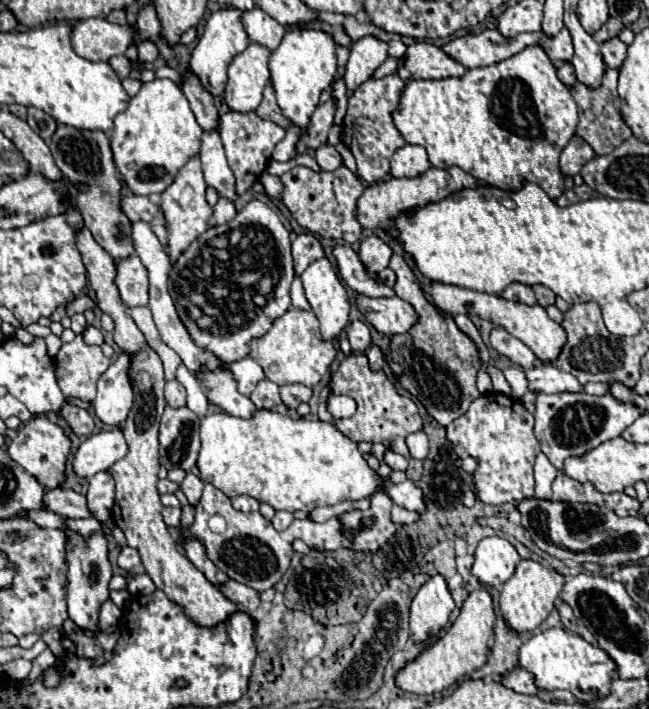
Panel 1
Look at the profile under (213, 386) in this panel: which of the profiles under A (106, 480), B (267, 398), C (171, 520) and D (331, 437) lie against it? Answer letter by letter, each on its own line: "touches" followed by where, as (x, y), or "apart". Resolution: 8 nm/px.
A: apart
B: touches (253, 402)
C: apart
D: touches (238, 416)

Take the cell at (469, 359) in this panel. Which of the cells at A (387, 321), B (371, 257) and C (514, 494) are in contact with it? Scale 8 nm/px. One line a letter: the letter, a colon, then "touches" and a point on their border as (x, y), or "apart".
A: touches (412, 308)
B: touches (390, 259)
C: touches (464, 411)

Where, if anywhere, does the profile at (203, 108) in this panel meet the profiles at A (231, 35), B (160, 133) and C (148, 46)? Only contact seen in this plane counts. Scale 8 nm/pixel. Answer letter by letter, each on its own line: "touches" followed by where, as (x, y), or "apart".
A: touches (202, 85)
B: touches (190, 109)
C: apart

